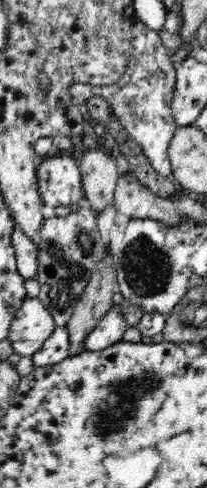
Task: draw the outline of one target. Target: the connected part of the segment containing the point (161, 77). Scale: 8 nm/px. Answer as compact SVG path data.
M140 19L135 20L131 31L132 54L121 80L109 86L76 82L69 88L69 94L77 105L94 96L102 96L126 132L141 145L152 168L166 178L172 174L168 158L170 140L178 128L171 108L176 86L175 67L170 62L171 51L163 45L157 31L150 30Z

